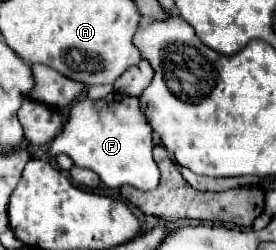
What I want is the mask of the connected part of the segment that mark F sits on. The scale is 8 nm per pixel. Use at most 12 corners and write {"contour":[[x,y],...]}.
{"contour":[[138,98],[70,108],[50,154],[68,154],[108,188],[154,190]]}

